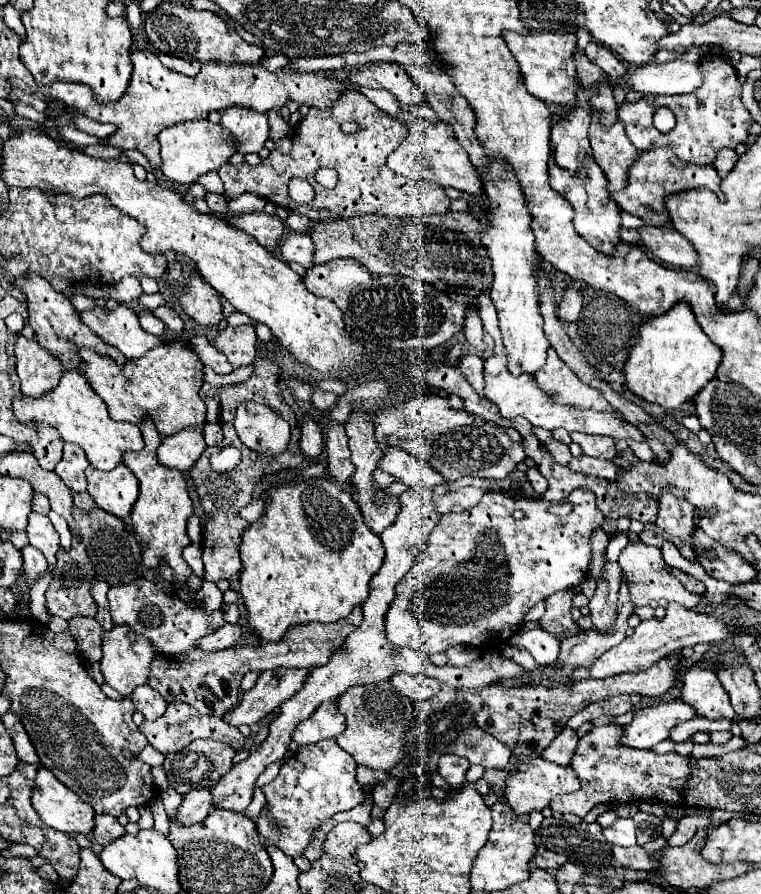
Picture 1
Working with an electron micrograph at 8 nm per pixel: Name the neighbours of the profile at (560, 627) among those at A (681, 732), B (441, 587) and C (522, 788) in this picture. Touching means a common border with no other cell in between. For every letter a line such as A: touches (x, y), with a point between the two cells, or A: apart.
A: apart
B: touches (560, 591)
C: apart

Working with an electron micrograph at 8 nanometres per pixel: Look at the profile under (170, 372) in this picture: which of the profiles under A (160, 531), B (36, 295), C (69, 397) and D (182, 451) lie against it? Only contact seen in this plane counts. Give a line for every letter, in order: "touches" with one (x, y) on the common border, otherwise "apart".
A: touches (152, 423)
B: touches (99, 354)
C: touches (103, 401)
D: touches (181, 429)

